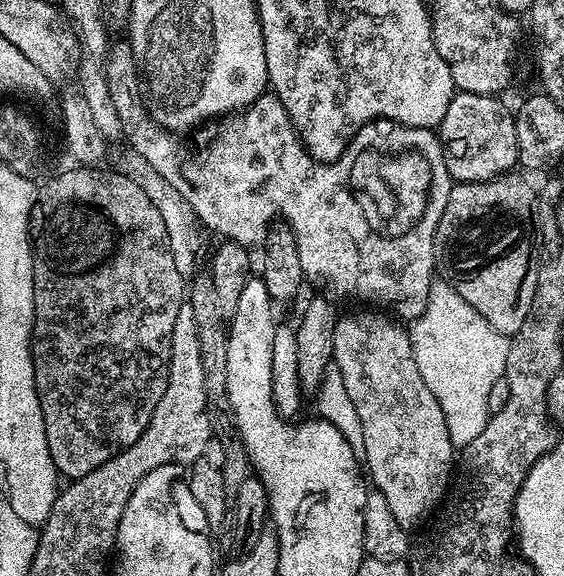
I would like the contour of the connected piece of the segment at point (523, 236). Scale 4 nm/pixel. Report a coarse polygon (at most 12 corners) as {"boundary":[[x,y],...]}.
{"boundary":[[519,172],[446,191],[435,268],[494,330],[537,288],[535,190]]}

